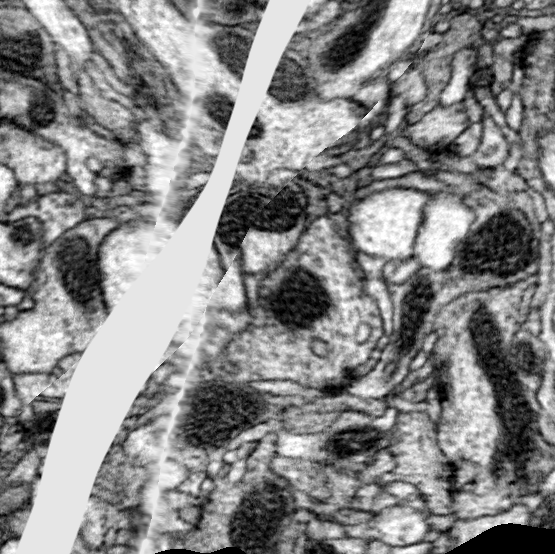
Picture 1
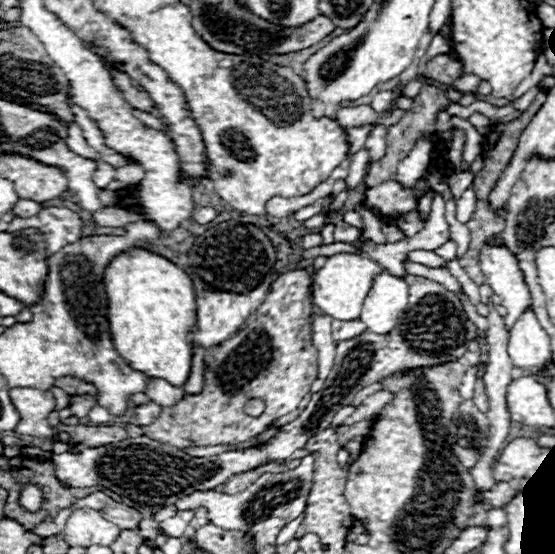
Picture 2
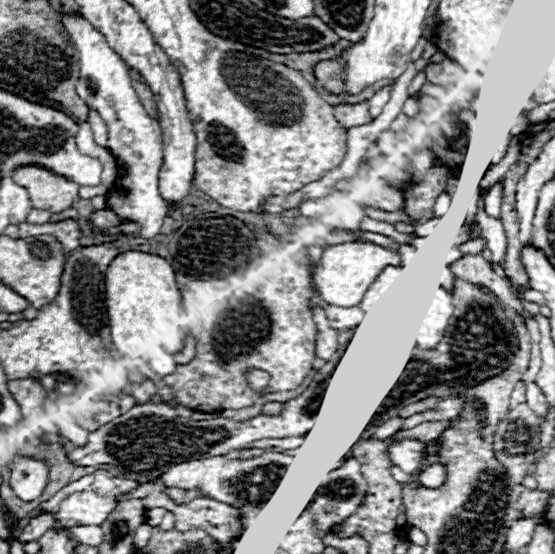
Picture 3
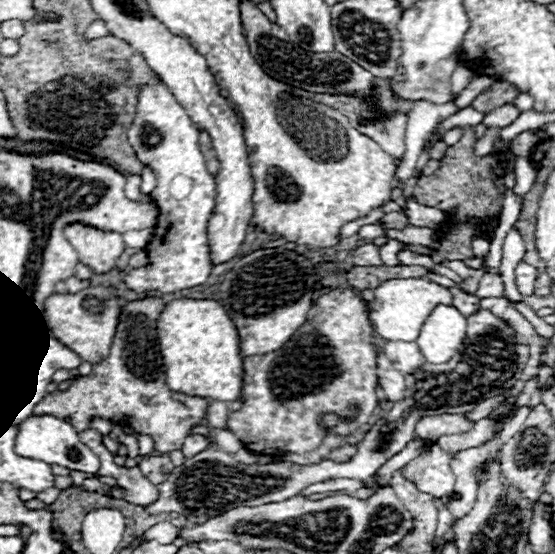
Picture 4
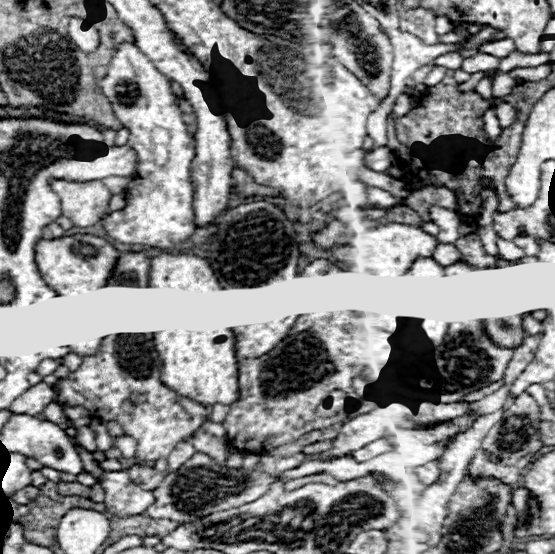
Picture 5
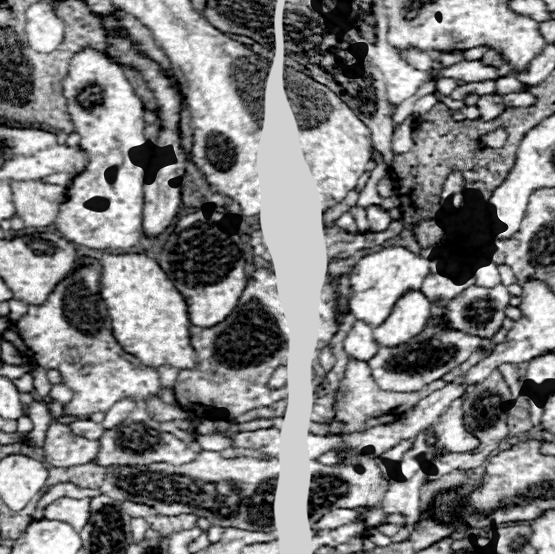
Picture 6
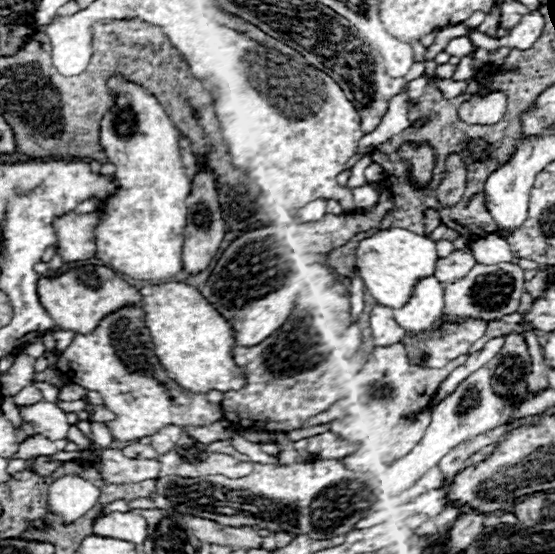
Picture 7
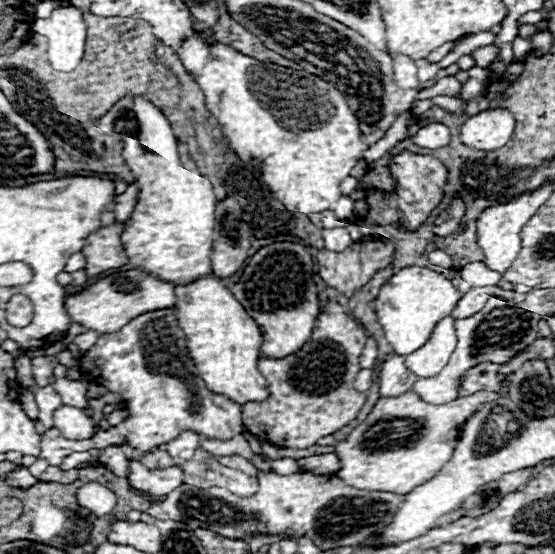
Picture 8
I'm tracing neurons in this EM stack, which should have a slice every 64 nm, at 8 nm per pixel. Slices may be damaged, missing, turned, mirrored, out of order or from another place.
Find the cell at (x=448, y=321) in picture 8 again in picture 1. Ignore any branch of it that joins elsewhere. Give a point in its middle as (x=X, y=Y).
(x=446, y=224)

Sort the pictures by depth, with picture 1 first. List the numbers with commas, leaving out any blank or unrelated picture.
1, 2, 3, 4, 5, 6, 7, 8

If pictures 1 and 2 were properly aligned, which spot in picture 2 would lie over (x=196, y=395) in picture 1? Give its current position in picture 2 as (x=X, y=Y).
(x=127, y=455)

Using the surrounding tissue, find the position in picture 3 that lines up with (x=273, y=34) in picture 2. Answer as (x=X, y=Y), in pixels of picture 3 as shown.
(x=270, y=29)

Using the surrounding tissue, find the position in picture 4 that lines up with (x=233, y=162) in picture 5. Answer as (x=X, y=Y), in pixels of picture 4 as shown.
(x=251, y=211)

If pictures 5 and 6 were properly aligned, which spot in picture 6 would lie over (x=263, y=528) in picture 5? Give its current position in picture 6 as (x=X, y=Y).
(x=196, y=493)

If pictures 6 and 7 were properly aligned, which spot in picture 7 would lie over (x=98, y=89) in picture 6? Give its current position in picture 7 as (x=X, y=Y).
(x=127, y=107)

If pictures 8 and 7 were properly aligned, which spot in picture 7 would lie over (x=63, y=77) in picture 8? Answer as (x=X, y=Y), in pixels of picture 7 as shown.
(x=67, y=81)

